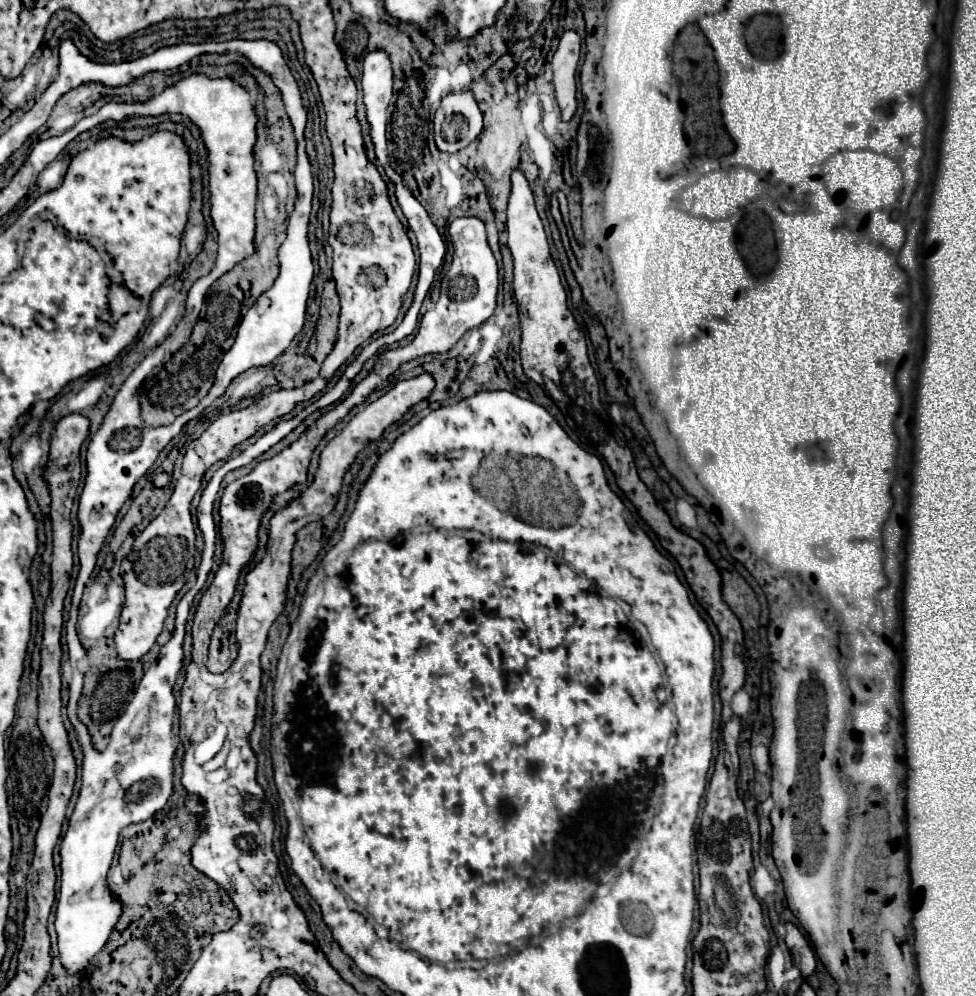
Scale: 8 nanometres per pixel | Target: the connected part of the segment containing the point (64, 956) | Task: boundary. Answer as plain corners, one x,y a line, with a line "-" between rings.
333,388
333,400
329,400
329,390
315,400
313,404
305,406
299,414
281,420
275,424
269,432
259,436
255,444
251,444
247,450
243,450
239,456
229,458
223,462
207,482
201,494
201,510
197,506
197,526
203,532
205,548
201,554
201,564
197,570
197,582
195,586
179,600
177,614
175,614
175,630
167,644
161,646
157,662
145,672
145,676
139,682
139,690
135,692
133,702
127,706
125,714
118,718
111,732
109,746
105,752
97,752
89,740
87,728
77,720
77,700
81,696
83,686
83,674
73,672
73,680
69,682
69,704
67,704
67,716
71,726
75,728
77,740
83,750
83,772
81,772
81,790
75,804
75,810
69,818
67,834
63,836
59,858
61,858
61,888
59,888
59,900
55,910
55,932
57,932
57,948
61,966
67,974
79,974
89,968
95,954
105,946
111,930
115,928
119,916
121,916
121,904
111,896
107,888
107,870
111,866
115,846
119,842
119,832
131,822
143,822
151,818
155,812
159,812
165,802
169,800
173,792
173,756
175,756
175,744
171,738
171,726
173,726
173,712
175,712
175,698
173,698
173,684
183,664
183,638
185,638
185,622
189,616
189,608
193,604
195,594
203,588
207,574
211,572
213,564
213,552
215,552
215,538
217,528
213,522
213,500
217,496
217,490
221,486
221,480
227,472
249,464
259,454
267,452
271,446
275,446
279,440
283,440
295,426
299,426
311,412
325,408
339,400
339,388

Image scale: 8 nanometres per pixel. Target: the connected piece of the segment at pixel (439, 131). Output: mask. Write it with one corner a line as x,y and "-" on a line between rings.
469,90
449,94
435,114
435,146
441,152
459,152
469,146
483,128
483,118

